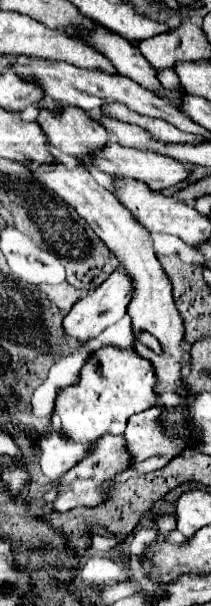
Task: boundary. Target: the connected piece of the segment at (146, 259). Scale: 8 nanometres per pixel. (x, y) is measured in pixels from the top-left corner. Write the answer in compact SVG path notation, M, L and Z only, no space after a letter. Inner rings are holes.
M64 164L40 166L40 168L36 168L36 178L44 186L54 190L64 202L68 202L92 226L92 230L98 234L98 238L116 254L116 258L120 260L124 270L132 276L132 280L136 280L136 296L132 298L132 304L128 306L128 314L132 316L134 334L136 336L140 332L152 334L156 340L160 340L162 354L154 354L148 346L144 346L138 340L134 340L134 350L142 358L150 360L150 364L154 366L154 372L156 372L154 392L158 396L162 392L172 392L176 396L184 396L188 392L188 388L182 384L182 366L184 366L184 354L186 354L186 350L182 348L184 322L180 320L180 314L172 300L172 284L170 284L168 276L164 274L158 258L154 256L150 232L144 226L136 224L130 210L124 208L118 202L118 198L112 196L108 190L104 190L92 176L88 176L88 172L84 172L84 168L74 166L70 170Z

